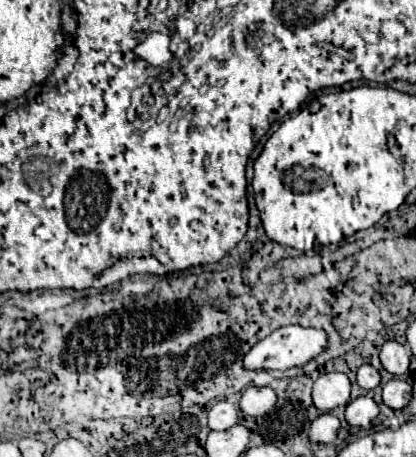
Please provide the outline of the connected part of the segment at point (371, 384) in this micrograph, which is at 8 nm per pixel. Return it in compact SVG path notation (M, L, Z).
M363 364L363 366L357 370L357 384L359 384L361 388L373 390L373 388L379 386L379 382L381 382L379 370L373 368L371 364Z

